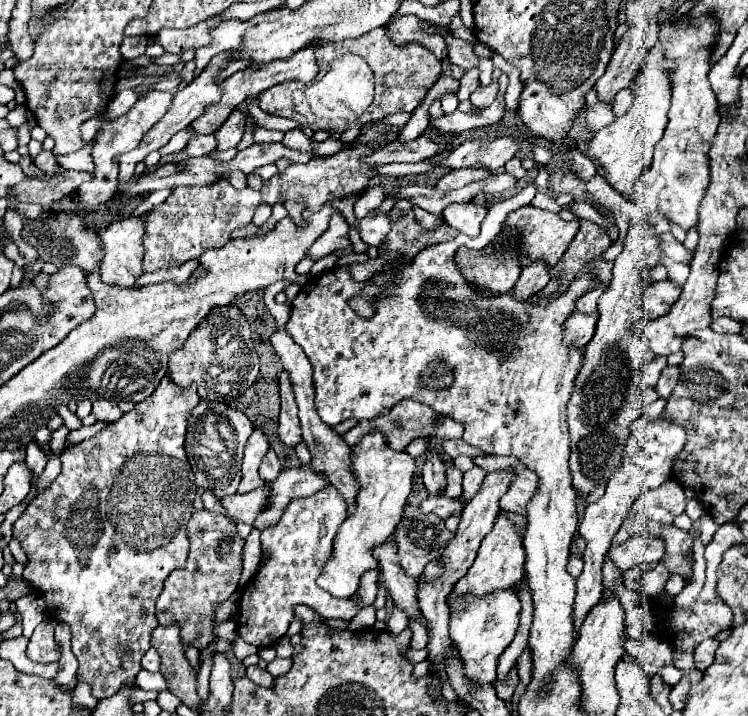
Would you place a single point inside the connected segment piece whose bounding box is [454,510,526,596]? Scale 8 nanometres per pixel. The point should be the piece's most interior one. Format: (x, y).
(500, 563)

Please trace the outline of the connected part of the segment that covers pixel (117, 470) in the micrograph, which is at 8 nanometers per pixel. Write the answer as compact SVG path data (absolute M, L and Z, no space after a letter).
M168 376L162 378L160 386L152 392L152 396L148 396L144 402L138 402L130 412L126 412L120 420L112 422L108 428L104 428L102 432L98 432L94 438L84 440L72 448L66 448L62 452L62 472L60 476L42 492L38 494L28 508L24 510L24 514L14 522L12 532L14 538L20 540L28 562L24 568L22 578L32 586L38 588L46 608L48 608L48 616L64 622L70 626L72 630L72 652L76 654L80 666L78 666L78 680L88 682L92 686L92 694L102 700L108 698L112 694L116 694L120 690L122 684L130 684L134 682L136 674L140 672L140 660L144 656L144 652L150 648L150 634L152 630L158 626L158 620L154 616L154 604L162 592L162 584L166 580L166 576L184 566L186 554L188 554L188 520L194 512L192 500L196 496L196 484L194 484L194 474L190 470L186 452L184 452L184 440L186 440L186 426L188 426L188 418L192 416L192 410L196 408L196 404L200 402L200 396L196 394L196 386L192 384L190 388L180 388L176 386Z

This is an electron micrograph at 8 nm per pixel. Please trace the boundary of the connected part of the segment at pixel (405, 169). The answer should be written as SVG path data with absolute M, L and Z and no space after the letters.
M416 162L416 164L388 164L380 166L378 174L388 174L388 176L406 176L406 174L422 174L432 170L432 164L426 162Z

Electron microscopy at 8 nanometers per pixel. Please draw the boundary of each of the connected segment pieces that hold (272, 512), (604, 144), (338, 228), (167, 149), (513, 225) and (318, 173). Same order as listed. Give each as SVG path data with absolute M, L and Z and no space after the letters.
M310 464L308 466L296 466L296 468L286 468L280 472L280 476L270 482L272 488L272 500L268 508L256 518L254 526L256 528L266 528L268 524L274 524L276 518L280 518L280 510L284 510L284 504L292 498L302 498L302 496L312 496L328 486L328 478L316 472Z
M658 40L656 46L648 52L648 58L642 66L642 74L638 78L640 86L634 88L634 106L624 114L618 116L616 122L602 128L594 134L590 140L590 154L600 162L600 166L606 168L606 180L618 190L624 192L624 196L632 196L632 188L636 180L640 178L642 170L652 162L654 144L664 134L666 126L660 126L660 122L666 120L670 98L672 98L672 60L668 60L662 52L662 42Z
M340 214L332 216L328 230L308 248L308 254L314 260L318 260L318 258L322 258L322 256L326 256L338 248L350 248L352 242L348 238L348 232L350 232L348 222Z
M192 126L184 128L184 130L182 130L182 132L178 132L176 136L172 136L172 140L170 140L162 150L160 150L160 152L162 152L162 156L166 156L166 154L170 154L170 152L184 150L184 148L186 148L186 144L188 144L188 140L190 140L192 136L196 136L196 132L192 132Z
M528 204L528 206L522 206L522 208L518 208L518 210L514 210L514 212L508 214L506 222L502 224L502 234L498 234L498 236L492 240L492 244L500 244L504 238L510 238L510 236L514 236L518 230L522 230L522 232L520 232L520 236L522 236L522 240L520 240L520 244L522 244L522 262L520 262L520 264L522 264L522 266L528 266L528 264L532 264L532 262L544 258L550 266L556 266L556 262L562 258L562 254L564 254L566 248L570 246L572 238L576 236L578 226L580 226L580 220L564 222L562 218L558 218L558 214Z
M374 122L362 128L360 136L346 148L342 148L336 154L330 156L318 156L312 158L308 164L292 164L292 168L288 168L288 172L284 172L284 176L272 176L264 190L262 190L262 202L266 204L276 204L276 202L286 202L290 198L294 200L302 200L308 204L308 210L312 208L320 208L320 204L324 202L332 202L334 196L344 196L344 194L352 194L352 192L360 192L366 190L370 186L370 182L376 178L376 166L370 166L366 162L362 162L364 156L374 154L378 148L398 140L400 136L400 126L392 126L386 122Z

